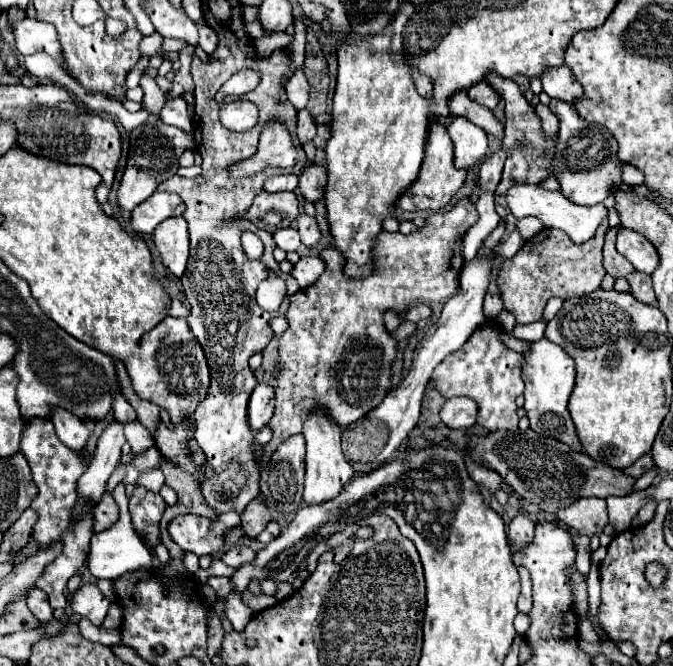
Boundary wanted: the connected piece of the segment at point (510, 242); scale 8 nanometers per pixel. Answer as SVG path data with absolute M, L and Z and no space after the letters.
M513 231L513 233L511 233L511 235L501 243L501 247L497 249L497 255L503 257L503 259L509 259L509 257L513 257L513 255L519 251L521 245L523 245L523 241L521 241L519 233Z

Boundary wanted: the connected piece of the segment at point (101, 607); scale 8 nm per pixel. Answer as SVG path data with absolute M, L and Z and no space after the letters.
M83 585L81 589L75 591L71 599L71 609L73 613L87 617L93 625L101 627L107 617L109 599L99 591L97 585Z

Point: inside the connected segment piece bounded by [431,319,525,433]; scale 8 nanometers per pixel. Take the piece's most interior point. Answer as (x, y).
(484, 370)

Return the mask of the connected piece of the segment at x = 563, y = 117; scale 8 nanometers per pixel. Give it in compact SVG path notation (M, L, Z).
M553 99L551 111L559 119L559 137L557 137L557 151L553 155L553 177L561 183L563 195L579 205L597 205L603 203L611 193L613 187L623 183L621 169L625 163L617 159L617 141L605 127L597 123L587 123L573 111L573 105L565 105L563 101Z

